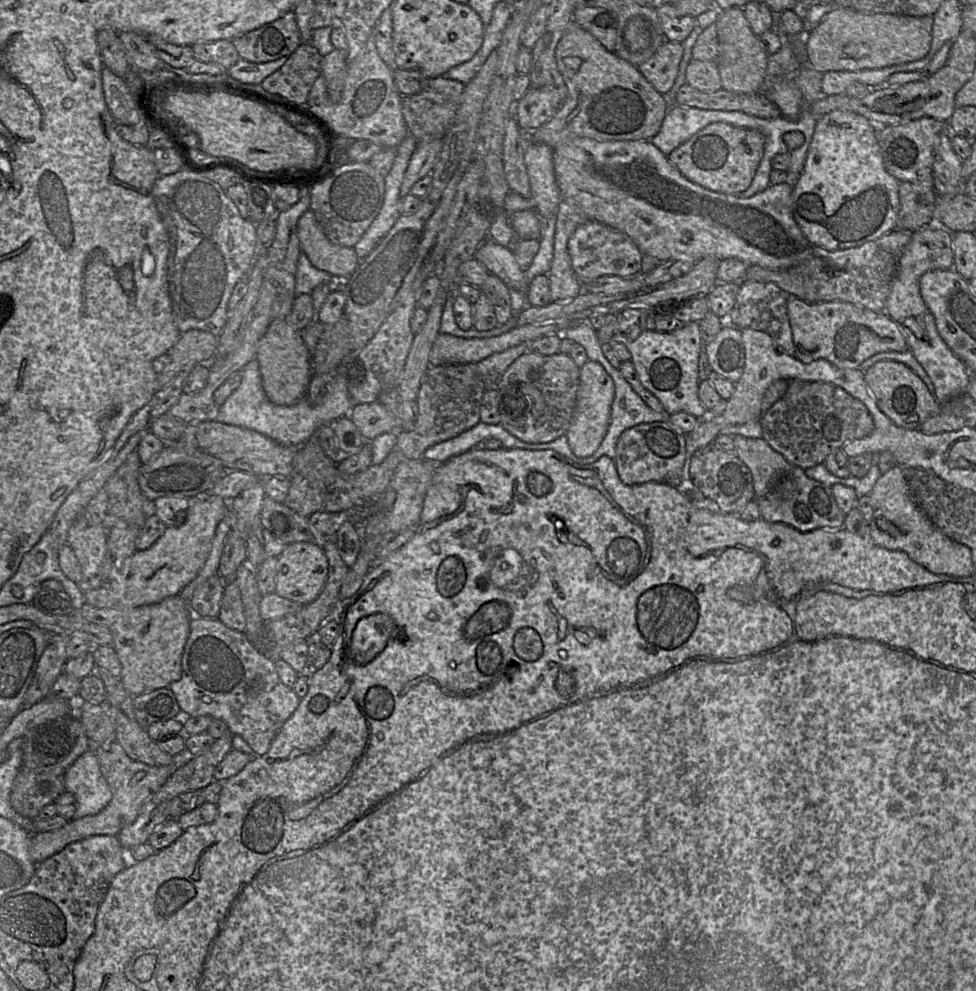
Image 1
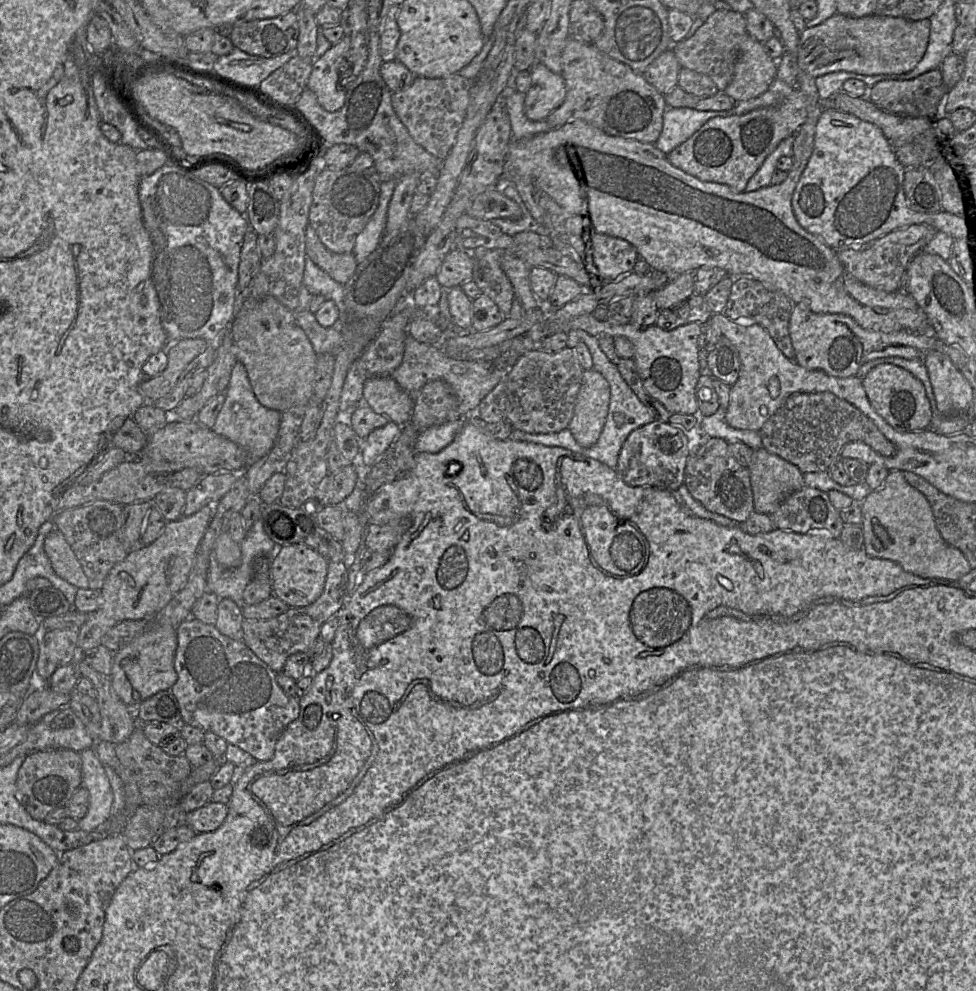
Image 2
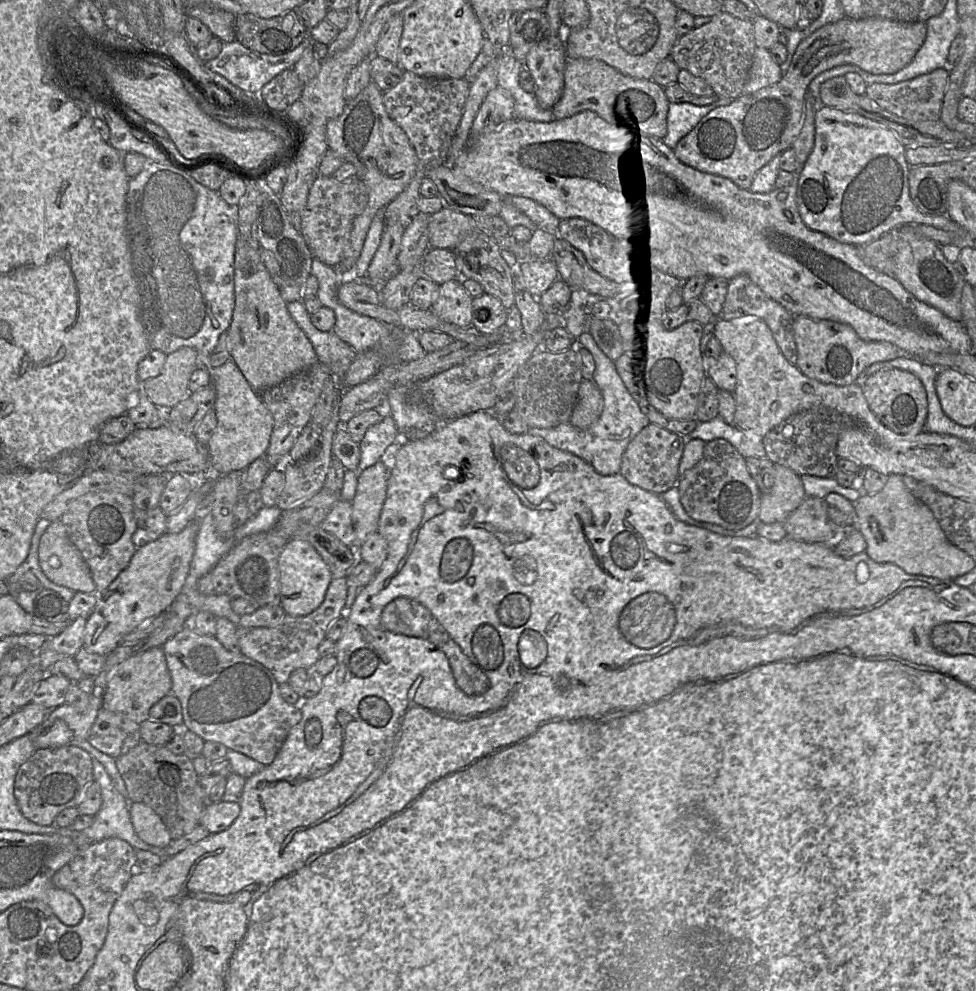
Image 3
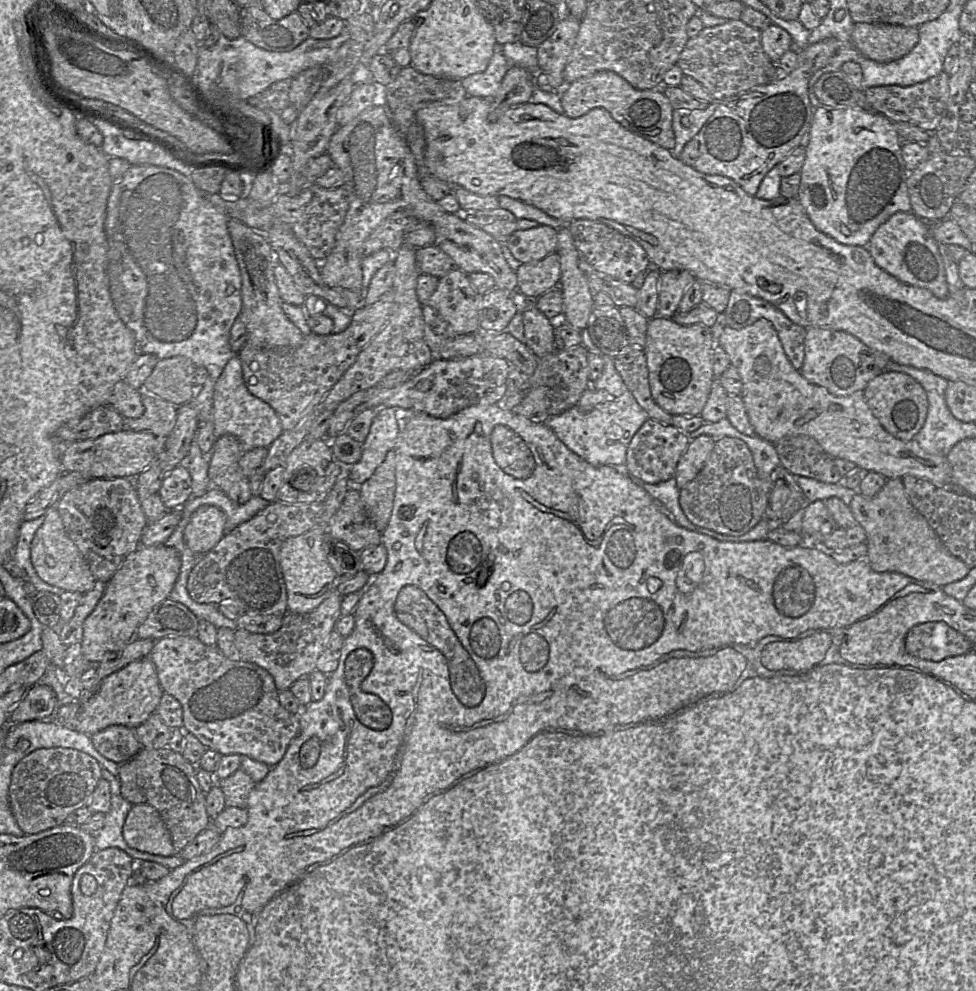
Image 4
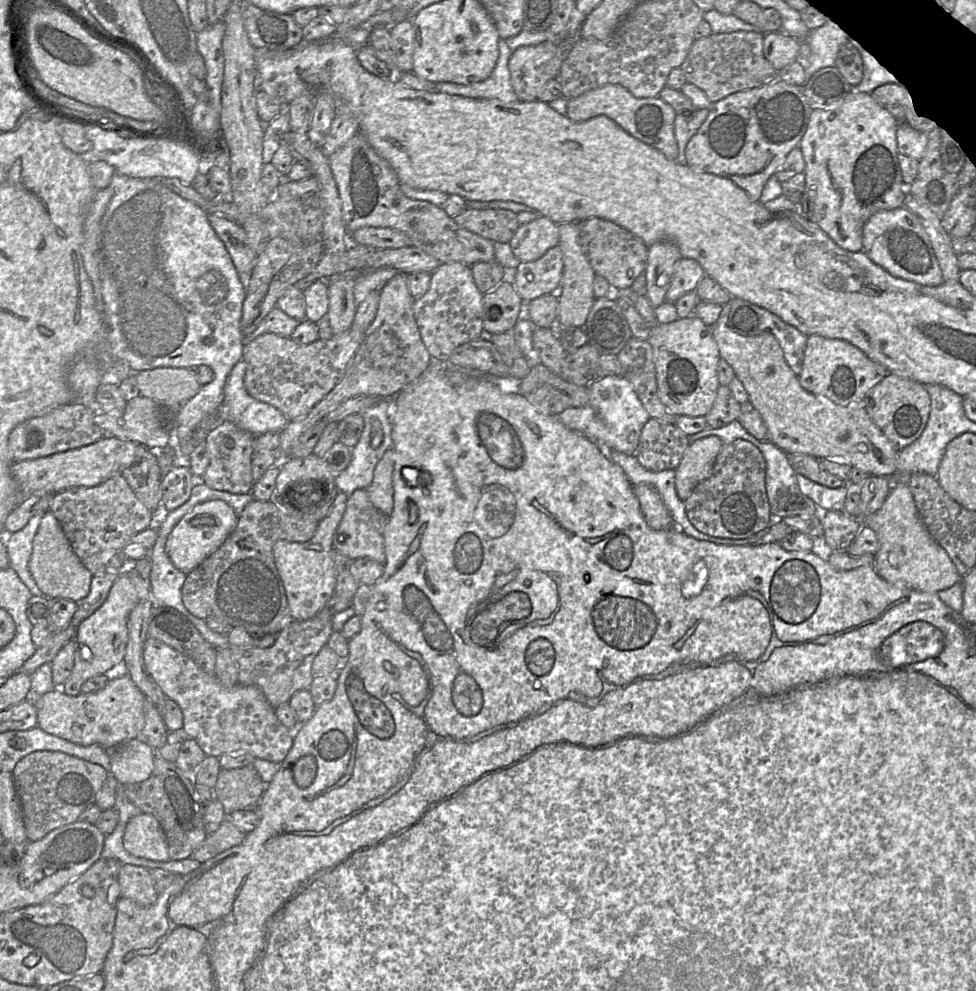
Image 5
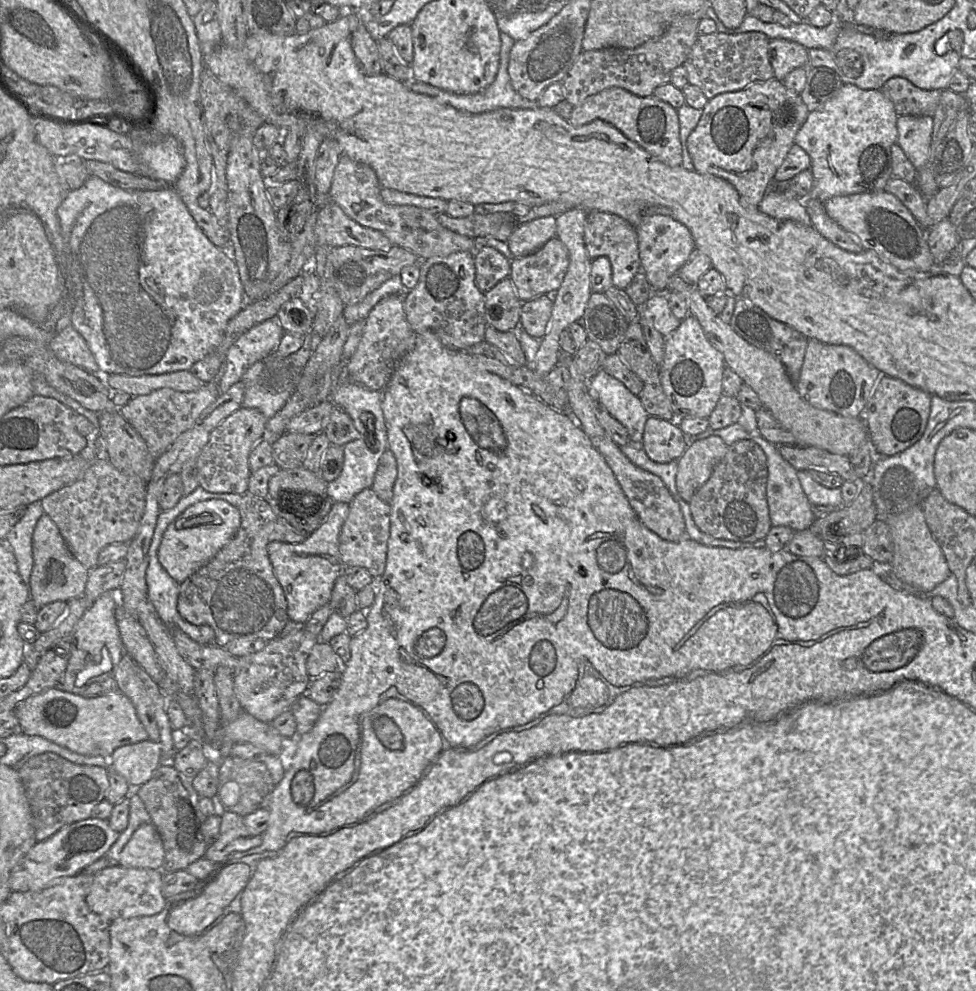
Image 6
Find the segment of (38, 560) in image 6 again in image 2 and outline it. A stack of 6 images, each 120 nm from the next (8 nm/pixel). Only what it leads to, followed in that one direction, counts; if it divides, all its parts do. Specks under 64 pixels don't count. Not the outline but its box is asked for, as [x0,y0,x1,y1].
[44,529,89,588]

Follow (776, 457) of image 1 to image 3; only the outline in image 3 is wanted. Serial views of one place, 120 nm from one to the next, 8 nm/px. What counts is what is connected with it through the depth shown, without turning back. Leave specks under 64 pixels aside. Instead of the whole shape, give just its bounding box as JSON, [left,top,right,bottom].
[758,464,806,523]

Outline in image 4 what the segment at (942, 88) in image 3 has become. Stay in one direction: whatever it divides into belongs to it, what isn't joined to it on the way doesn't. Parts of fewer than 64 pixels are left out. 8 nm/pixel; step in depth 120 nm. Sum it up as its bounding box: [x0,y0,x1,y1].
[864,71,949,133]

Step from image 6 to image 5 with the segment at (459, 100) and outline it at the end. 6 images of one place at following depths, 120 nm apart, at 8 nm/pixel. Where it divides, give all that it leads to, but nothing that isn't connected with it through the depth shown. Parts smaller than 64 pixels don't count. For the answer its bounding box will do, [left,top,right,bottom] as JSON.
[435,40,519,103]

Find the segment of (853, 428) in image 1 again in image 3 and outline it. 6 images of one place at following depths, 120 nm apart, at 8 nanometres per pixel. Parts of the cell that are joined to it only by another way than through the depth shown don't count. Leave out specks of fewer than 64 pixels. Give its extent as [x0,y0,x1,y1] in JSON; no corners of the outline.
[762,407,843,478]

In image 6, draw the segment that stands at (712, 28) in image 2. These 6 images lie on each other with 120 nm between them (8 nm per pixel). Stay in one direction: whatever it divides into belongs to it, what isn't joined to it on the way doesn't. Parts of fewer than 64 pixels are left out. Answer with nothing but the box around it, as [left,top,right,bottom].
[682,31,774,100]

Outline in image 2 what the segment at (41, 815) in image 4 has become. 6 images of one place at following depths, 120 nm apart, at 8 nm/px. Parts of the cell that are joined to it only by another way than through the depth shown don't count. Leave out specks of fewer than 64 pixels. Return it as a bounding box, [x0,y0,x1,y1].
[17,749,81,821]

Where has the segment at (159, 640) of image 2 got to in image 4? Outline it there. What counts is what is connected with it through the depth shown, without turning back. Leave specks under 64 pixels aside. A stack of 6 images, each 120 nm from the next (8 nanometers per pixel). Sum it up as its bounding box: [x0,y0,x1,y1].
[61,657,164,736]

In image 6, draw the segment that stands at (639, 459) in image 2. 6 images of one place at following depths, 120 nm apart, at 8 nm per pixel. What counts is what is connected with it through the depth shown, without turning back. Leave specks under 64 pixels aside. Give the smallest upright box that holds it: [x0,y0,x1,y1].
[641,416,686,463]

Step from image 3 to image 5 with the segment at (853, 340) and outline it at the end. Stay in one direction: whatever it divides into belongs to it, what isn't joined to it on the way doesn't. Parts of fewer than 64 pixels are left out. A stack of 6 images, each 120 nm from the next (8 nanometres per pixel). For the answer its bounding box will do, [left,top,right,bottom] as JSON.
[800,334,889,405]

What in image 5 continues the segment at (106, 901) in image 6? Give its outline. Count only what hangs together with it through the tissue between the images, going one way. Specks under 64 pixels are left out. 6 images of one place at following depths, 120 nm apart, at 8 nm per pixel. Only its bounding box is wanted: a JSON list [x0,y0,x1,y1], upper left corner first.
[118,864,158,906]

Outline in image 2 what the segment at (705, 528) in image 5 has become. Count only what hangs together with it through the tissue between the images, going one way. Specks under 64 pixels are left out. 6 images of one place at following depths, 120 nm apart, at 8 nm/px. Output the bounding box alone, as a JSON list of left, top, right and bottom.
[684,437,754,523]

